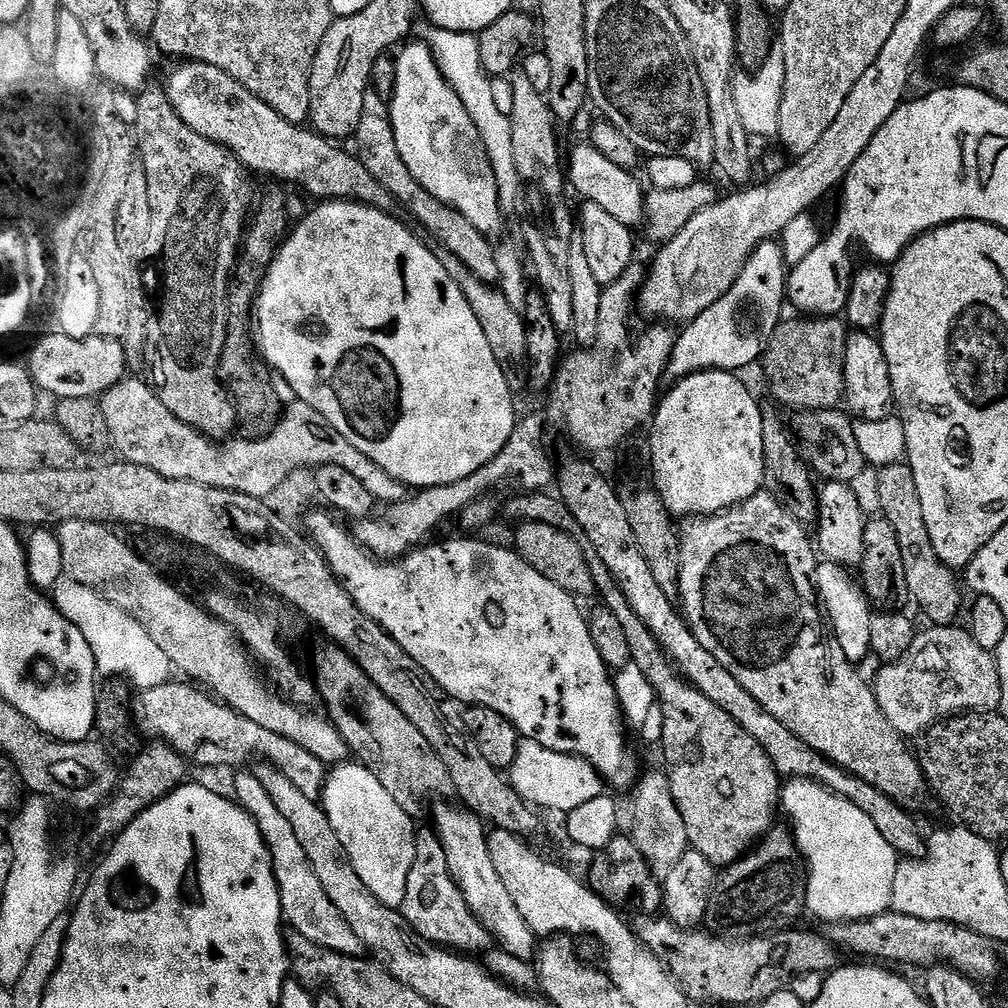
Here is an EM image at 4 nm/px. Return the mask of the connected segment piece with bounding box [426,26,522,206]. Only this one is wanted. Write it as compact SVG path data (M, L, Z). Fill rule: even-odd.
M429 27L426 43L440 64L448 84L462 98L466 110L470 110L470 118L478 126L482 134L482 142L486 142L486 150L490 154L490 162L494 166L494 174L500 183L500 203L511 206L516 200L516 187L521 187L520 175L514 166L514 142L512 141L512 121L509 116L498 110L494 102L494 93L490 86L492 80L485 72L480 61L480 42L470 32L448 32L445 28Z

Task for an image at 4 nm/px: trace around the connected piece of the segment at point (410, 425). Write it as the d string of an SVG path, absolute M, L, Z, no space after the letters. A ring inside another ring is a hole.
M325 200L315 205L317 208L289 231L280 251L272 259L264 284L259 288L254 300L254 339L258 351L264 357L265 364L281 381L292 387L292 392L301 404L309 404L350 446L362 450L370 462L378 462L390 478L407 484L409 489L419 490L446 486L450 482L458 482L462 478L470 478L474 470L482 470L495 456L503 450L506 442L510 442L510 434L514 434L518 423L514 394L506 382L506 374L502 374L502 366L498 366L498 358L494 358L494 350L490 350L490 342L486 342L486 330L482 330L482 322L470 310L470 302L466 302L466 294L450 278L446 266L442 266L439 255L431 252L406 225L382 208L371 208L361 204L359 200Z

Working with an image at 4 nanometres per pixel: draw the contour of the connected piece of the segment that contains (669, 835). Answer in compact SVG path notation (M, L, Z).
M664 770L658 772L645 771L634 785L636 801L632 804L632 841L642 850L646 862L657 877L663 878L674 870L678 858L689 852L686 825L682 822L681 811L675 805L671 794L670 782Z

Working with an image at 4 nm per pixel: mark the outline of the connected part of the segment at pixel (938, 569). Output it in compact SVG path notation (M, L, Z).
M906 462L891 464L879 469L876 480L876 496L880 499L880 508L883 519L894 526L898 533L898 544L902 546L902 562L906 565L906 586L912 595L911 603L917 604L924 611L924 616L928 619L927 623L932 626L952 626L961 619L962 609L965 607L964 596L960 593L960 584L956 581L957 573L951 568L947 568L938 558L938 553L934 550L934 542L930 542L930 530L926 530L926 518L922 518L922 498L918 496L918 486L914 482L912 467Z

